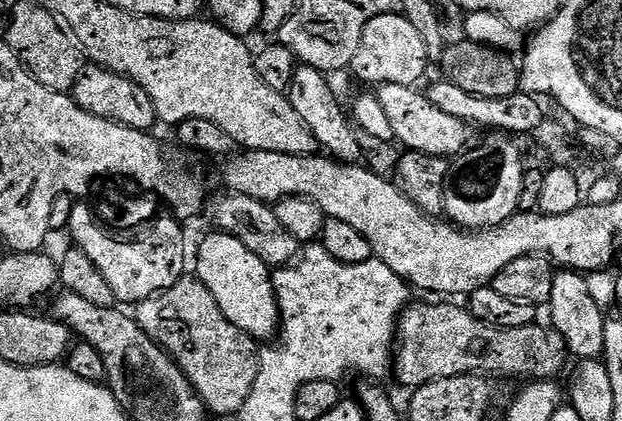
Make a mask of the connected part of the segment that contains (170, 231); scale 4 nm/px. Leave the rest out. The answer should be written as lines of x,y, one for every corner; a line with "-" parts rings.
84,202
73,204
76,205
68,216
68,228
72,231
73,242
76,243
73,245
84,252
86,258
98,268
121,305
141,304
143,300
170,290
185,279
184,232
180,229
181,221
175,215
157,215
150,226
143,227
135,236
128,239
111,239
110,234
104,233
102,226
98,226
93,209
89,205
87,208

